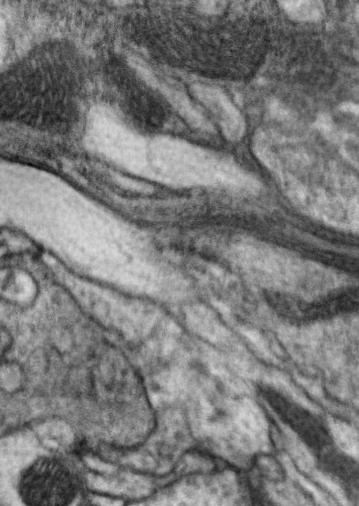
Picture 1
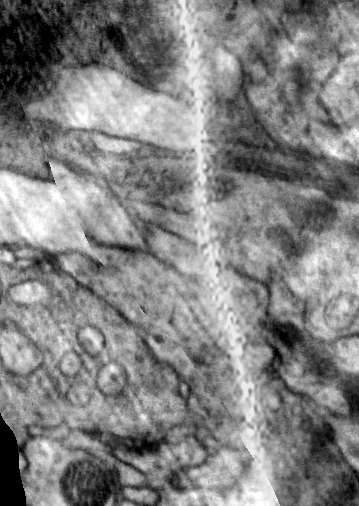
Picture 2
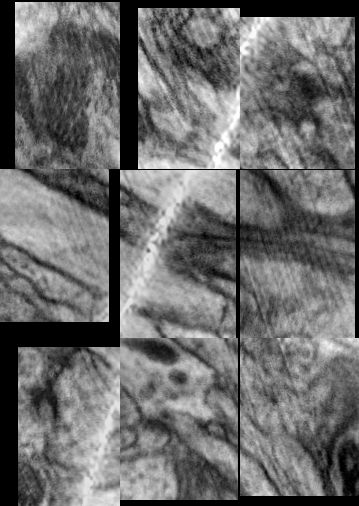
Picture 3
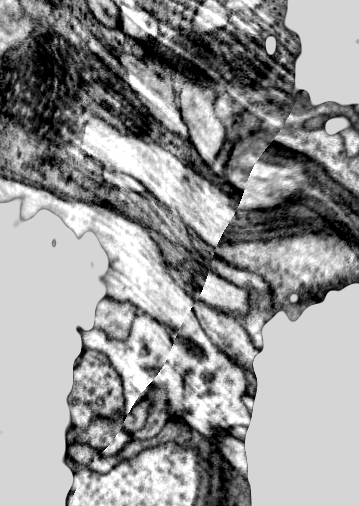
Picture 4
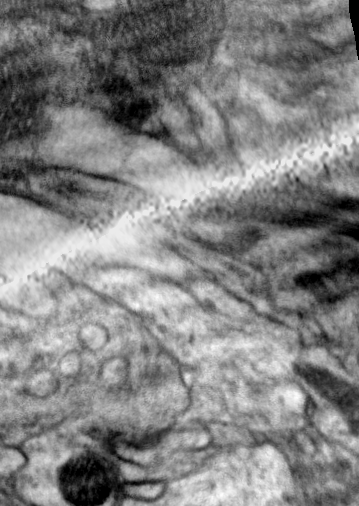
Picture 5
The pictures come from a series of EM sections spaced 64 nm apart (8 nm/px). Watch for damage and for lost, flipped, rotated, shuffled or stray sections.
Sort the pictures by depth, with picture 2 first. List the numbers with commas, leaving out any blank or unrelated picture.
2, 5, 1, 4, 3

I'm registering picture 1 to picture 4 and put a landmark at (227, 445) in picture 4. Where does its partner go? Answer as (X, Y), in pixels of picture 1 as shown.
(255, 475)

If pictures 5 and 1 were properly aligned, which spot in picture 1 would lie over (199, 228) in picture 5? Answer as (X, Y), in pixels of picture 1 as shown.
(184, 237)

